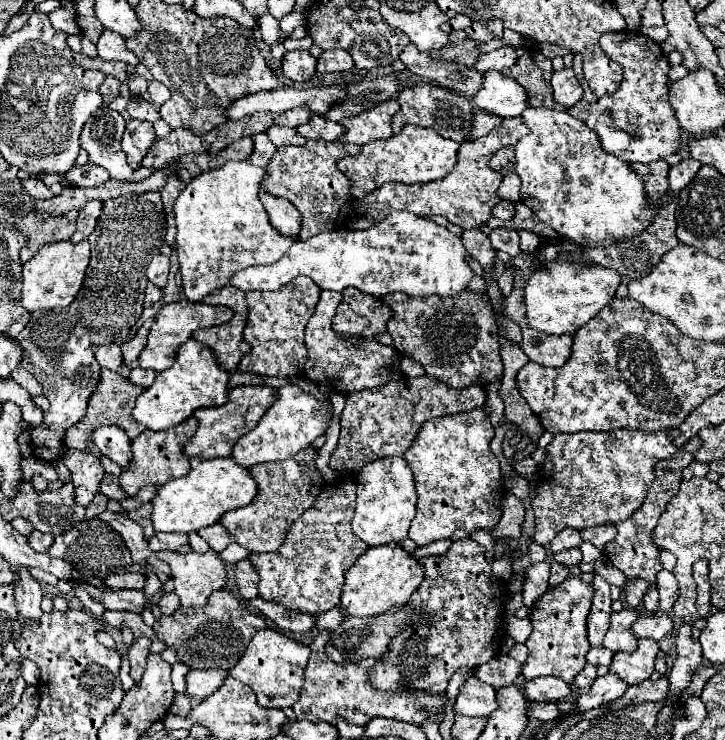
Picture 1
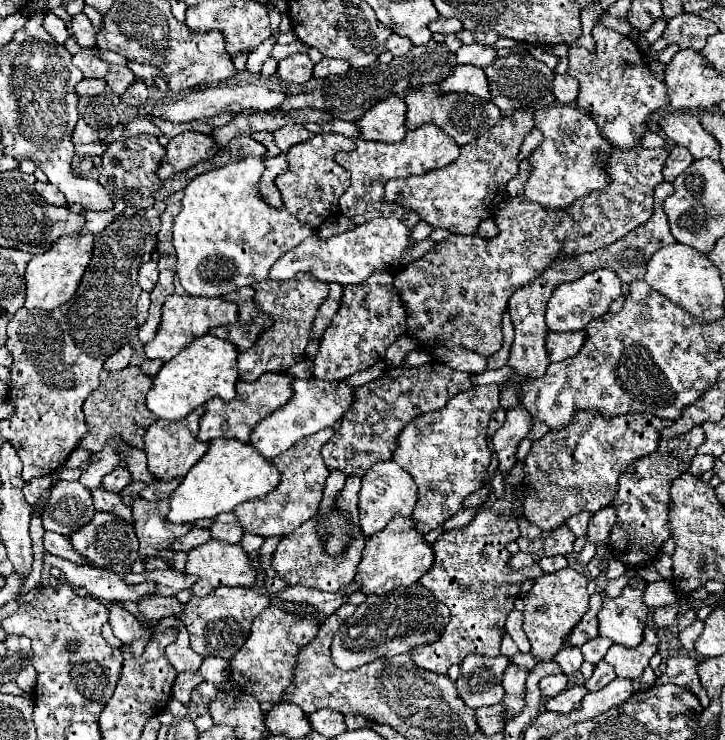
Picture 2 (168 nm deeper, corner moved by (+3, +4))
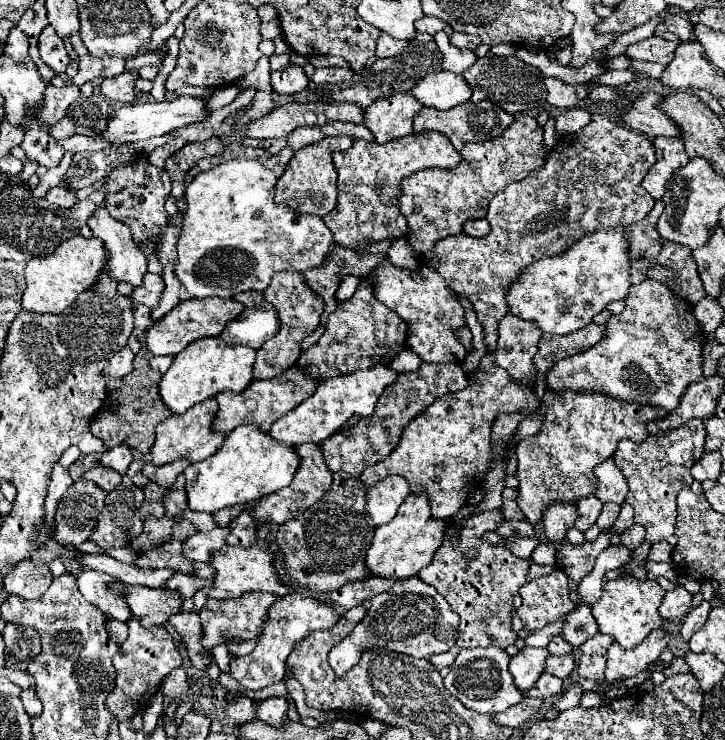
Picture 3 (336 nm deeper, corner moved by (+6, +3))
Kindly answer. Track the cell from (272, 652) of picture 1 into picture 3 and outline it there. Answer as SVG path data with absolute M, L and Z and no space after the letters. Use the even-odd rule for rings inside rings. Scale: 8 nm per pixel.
M288 593L286 597L280 597L270 609L266 623L262 627L262 633L258 635L258 643L252 653L244 657L236 657L230 661L230 673L232 677L246 689L260 691L268 685L274 685L284 679L286 673L286 657L294 649L298 641L308 637L314 631L330 629L340 619L338 611L332 609L328 603L308 595L308 593Z

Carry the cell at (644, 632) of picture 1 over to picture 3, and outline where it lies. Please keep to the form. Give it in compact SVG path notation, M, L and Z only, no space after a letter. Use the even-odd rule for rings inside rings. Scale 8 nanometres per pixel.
M684 587L668 591L664 595L662 605L660 605L660 617L666 619L666 621L682 619L690 611L690 607L692 607L690 601L692 601L692 597L690 597L690 593Z

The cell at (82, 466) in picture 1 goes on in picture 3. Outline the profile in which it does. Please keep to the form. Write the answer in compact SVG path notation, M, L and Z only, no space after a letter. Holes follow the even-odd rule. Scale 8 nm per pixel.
M118 445L118 447L102 453L100 463L108 465L108 469L114 469L120 475L124 475L126 469L128 469L128 465L132 463L132 451L130 451L128 445Z

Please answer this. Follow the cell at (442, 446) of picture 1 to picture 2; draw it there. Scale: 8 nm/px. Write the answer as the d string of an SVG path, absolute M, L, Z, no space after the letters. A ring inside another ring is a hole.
M473 386L467 392L453 396L441 410L433 410L411 420L399 434L393 462L409 472L419 488L419 500L413 510L417 530L427 534L443 526L447 518L461 510L461 502L485 486L491 452L485 442L487 422L499 406L499 386Z

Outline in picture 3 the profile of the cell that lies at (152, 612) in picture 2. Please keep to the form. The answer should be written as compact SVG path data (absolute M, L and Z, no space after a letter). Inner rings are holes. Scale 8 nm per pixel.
M178 611L174 617L170 617L170 625L184 637L184 643L188 647L188 655L192 659L192 663L198 669L206 669L208 661L202 659L202 653L212 653L210 649L204 649L200 645L200 617L196 611Z

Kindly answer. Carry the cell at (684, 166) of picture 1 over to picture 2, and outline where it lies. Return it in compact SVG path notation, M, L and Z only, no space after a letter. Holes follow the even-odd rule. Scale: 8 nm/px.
M671 146L665 166L663 166L665 180L673 182L683 170L687 170L691 166L691 162L693 162L693 156L689 154L689 150L685 150L683 146Z

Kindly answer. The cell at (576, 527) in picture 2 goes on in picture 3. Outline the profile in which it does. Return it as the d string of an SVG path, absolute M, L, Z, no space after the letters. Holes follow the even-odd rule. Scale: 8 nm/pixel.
M584 497L582 501L578 501L576 529L586 531L588 527L592 527L600 515L600 509L602 509L602 501L596 497Z

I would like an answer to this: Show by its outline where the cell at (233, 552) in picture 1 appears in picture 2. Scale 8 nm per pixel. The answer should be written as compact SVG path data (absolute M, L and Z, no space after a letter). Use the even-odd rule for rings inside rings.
M245 532L245 536L243 536L243 540L241 540L241 546L245 548L245 552L249 552L249 554L253 554L255 550L259 550L261 548L261 544L263 544L265 540L261 538L261 536L257 536L257 534L249 534L249 532Z

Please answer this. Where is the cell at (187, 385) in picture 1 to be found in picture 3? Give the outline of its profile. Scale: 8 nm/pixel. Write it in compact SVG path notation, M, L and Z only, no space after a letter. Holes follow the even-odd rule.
M202 337L192 341L182 353L178 353L170 365L170 369L162 375L160 395L164 405L172 413L184 413L188 407L206 401L222 391L242 393L252 381L252 363L256 351L246 345L226 343L218 337Z

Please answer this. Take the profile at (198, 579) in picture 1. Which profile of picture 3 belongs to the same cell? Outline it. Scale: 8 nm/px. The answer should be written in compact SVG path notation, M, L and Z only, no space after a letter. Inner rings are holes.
M224 545L222 549L210 553L210 567L214 567L214 583L210 589L202 589L210 597L216 599L228 599L228 597L240 597L248 591L270 591L274 595L288 595L290 589L282 585L282 581L276 577L276 571L272 567L272 551L264 547L230 547Z

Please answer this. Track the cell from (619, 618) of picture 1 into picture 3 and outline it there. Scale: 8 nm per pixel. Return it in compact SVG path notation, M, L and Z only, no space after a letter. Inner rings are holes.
M632 575L606 581L602 587L602 597L592 605L592 615L598 623L600 633L612 635L614 641L620 643L624 649L634 649L648 637L652 629L658 629L664 623L664 619L658 615L664 593L666 591L658 585L658 581L640 581Z

